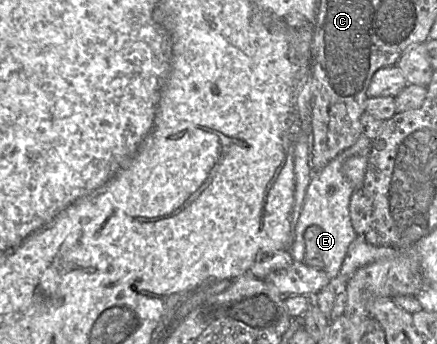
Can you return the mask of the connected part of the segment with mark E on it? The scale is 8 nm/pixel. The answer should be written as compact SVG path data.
M364 135L358 139L356 145L345 149L321 171L314 173L306 190L289 250L294 261L302 263L304 260L306 266L323 270L330 280L339 274L348 248L358 236L351 224L349 213L350 197L355 189L342 173L342 166L346 159L356 155L368 156L371 151L372 139Z

